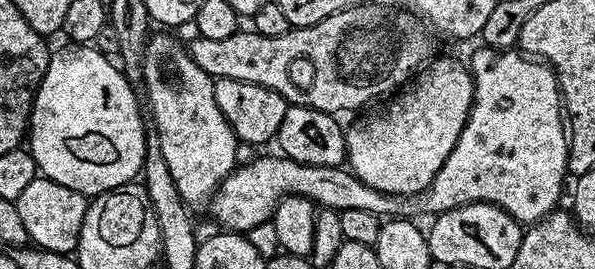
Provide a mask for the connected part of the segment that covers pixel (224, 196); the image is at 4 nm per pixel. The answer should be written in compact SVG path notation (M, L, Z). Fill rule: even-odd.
M485 46L479 49L468 60L469 71L474 77L474 104L470 108L470 117L466 120L456 146L452 146L444 166L423 192L418 192L415 196L384 194L360 182L360 178L356 178L349 167L312 166L287 160L281 154L273 154L274 156L262 156L251 164L239 163L233 172L223 178L222 185L208 205L208 211L223 229L243 234L248 234L254 227L269 221L276 206L285 196L303 196L314 201L318 208L330 208L336 213L344 210L368 210L380 218L418 218L421 212L437 214L465 204L494 204L503 208L513 220L523 226L536 223L546 213L559 207L562 183L568 177L570 141L568 128L564 123L564 105L562 94L558 90L558 76L549 64L521 51Z

